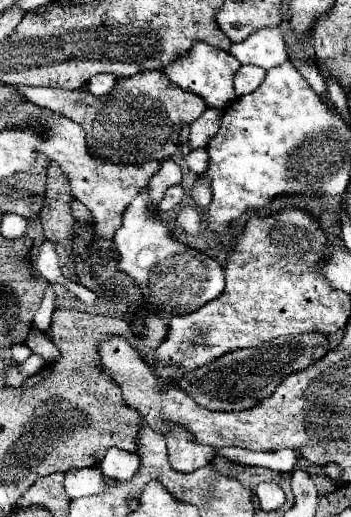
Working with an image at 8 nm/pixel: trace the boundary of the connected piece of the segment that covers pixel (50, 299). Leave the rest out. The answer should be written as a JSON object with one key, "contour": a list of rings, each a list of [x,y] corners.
{"contour":[[[47,285],[45,295],[39,309],[35,313],[33,325],[35,329],[39,329],[41,333],[47,333],[51,327],[51,319],[55,309],[56,294],[53,285]]]}

